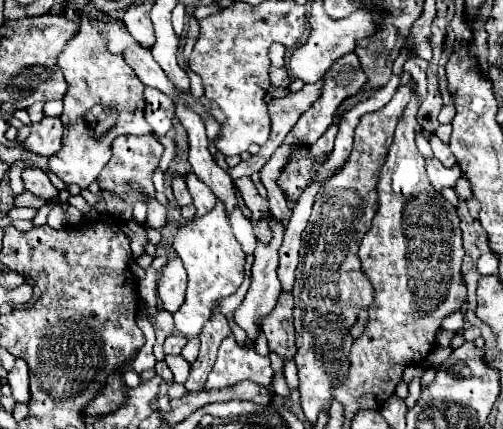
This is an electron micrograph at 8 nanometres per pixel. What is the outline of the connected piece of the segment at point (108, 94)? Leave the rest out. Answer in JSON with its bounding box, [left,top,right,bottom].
[49,20,151,188]

